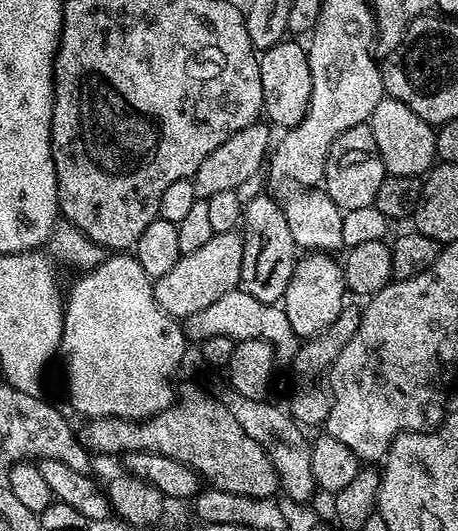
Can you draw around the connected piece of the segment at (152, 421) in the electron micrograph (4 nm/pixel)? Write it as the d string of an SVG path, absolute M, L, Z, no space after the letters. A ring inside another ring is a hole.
M187 387L178 392L175 397L174 403L171 406L167 407L164 411L158 411L156 415L151 415L147 419L140 419L138 421L133 419L93 419L86 424L87 428L84 431L81 431L81 438L83 440L83 446L91 453L96 453L100 451L103 455L115 455L126 453L128 451L152 451L158 455L164 455L165 457L173 457L177 461L181 461L181 465L189 465L191 468L198 473L200 480L204 484L210 485L216 492L225 494L225 495L244 495L250 499L269 499L274 496L276 492L280 490L279 478L277 473L273 469L273 461L270 460L270 457L267 456L265 449L261 445L257 444L256 441L253 441L252 437L249 437L240 425L237 425L236 418L229 413L228 409L225 409L223 404L219 399L216 398L211 391L202 391L199 387Z

